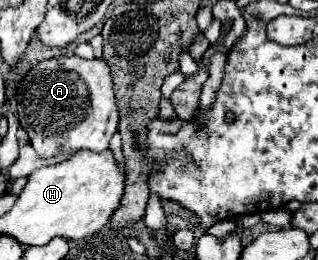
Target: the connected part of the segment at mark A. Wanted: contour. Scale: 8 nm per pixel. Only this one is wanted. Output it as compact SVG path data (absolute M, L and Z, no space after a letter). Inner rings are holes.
M57 56L51 60L39 62L35 68L31 68L25 78L17 86L17 116L21 122L21 128L29 134L31 146L41 158L53 158L63 152L77 152L77 150L93 150L103 152L109 148L109 140L113 132L117 130L119 122L119 108L115 102L115 90L113 90L113 76L109 64L105 64L103 58L79 58L79 56Z

